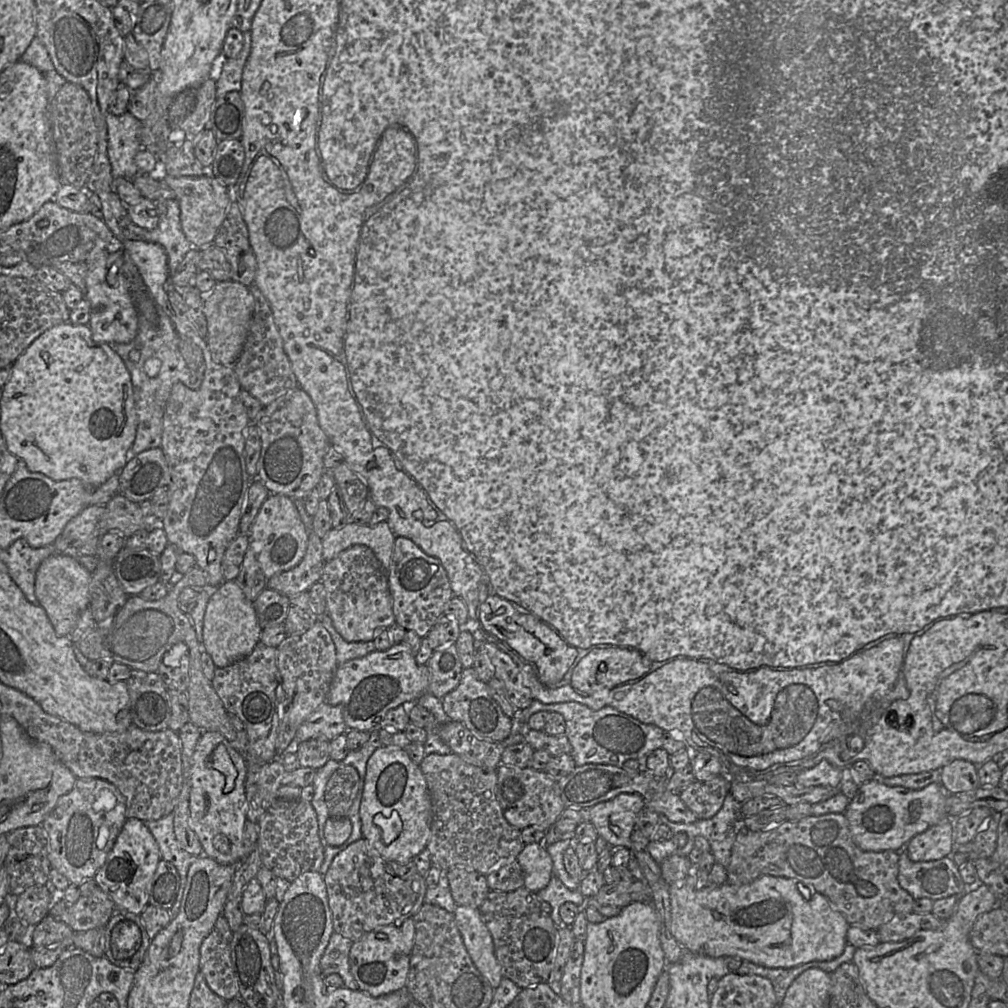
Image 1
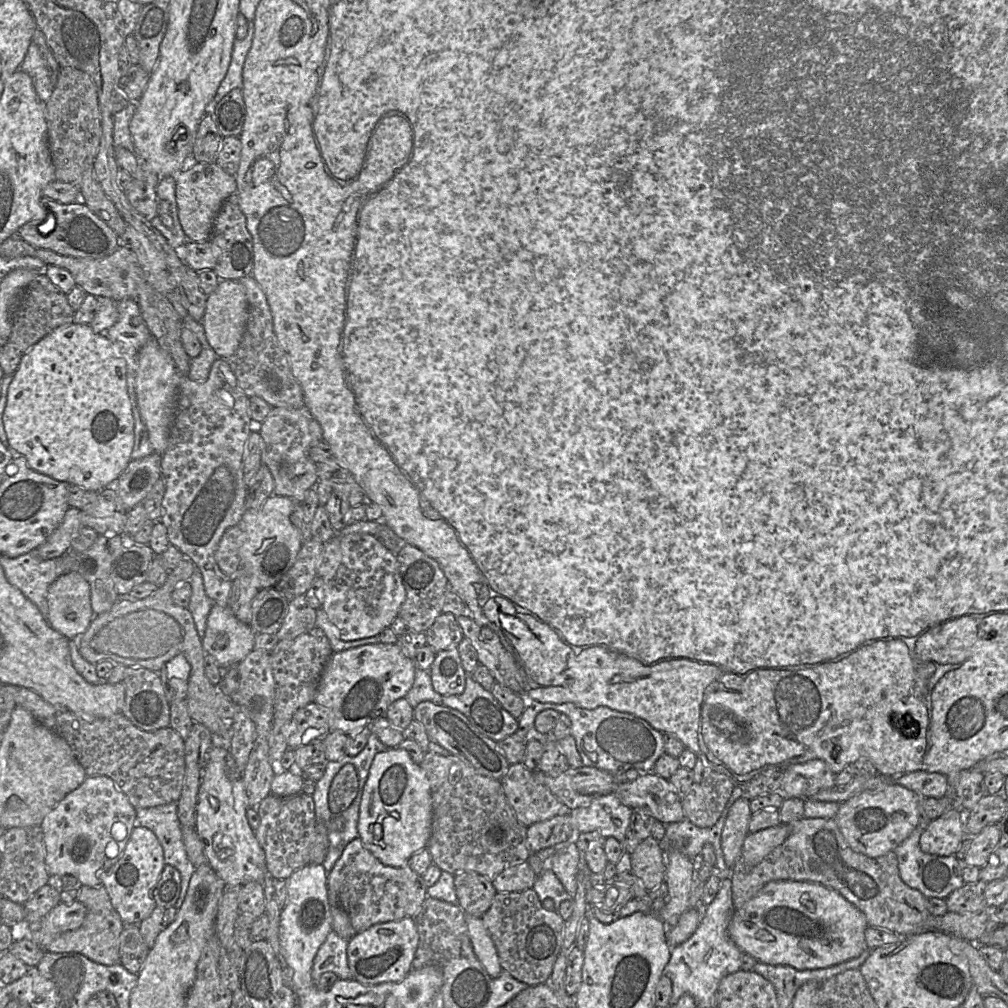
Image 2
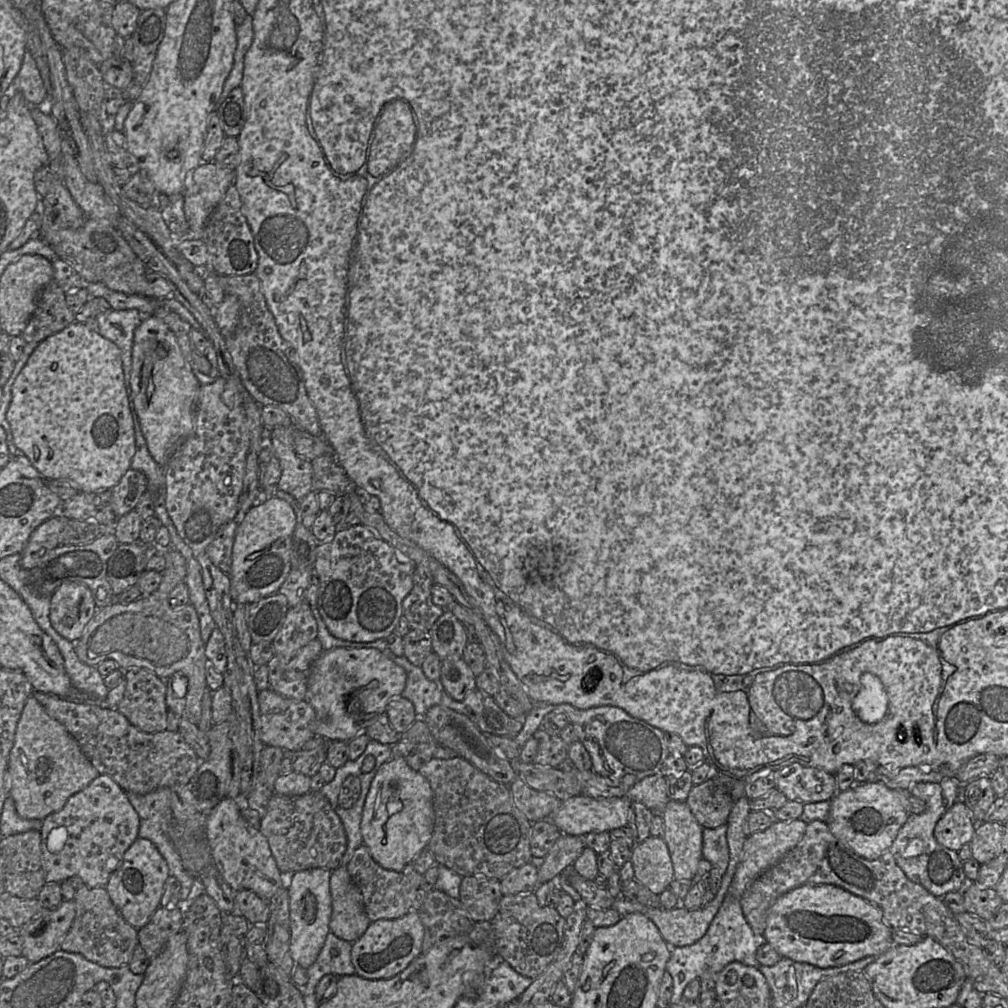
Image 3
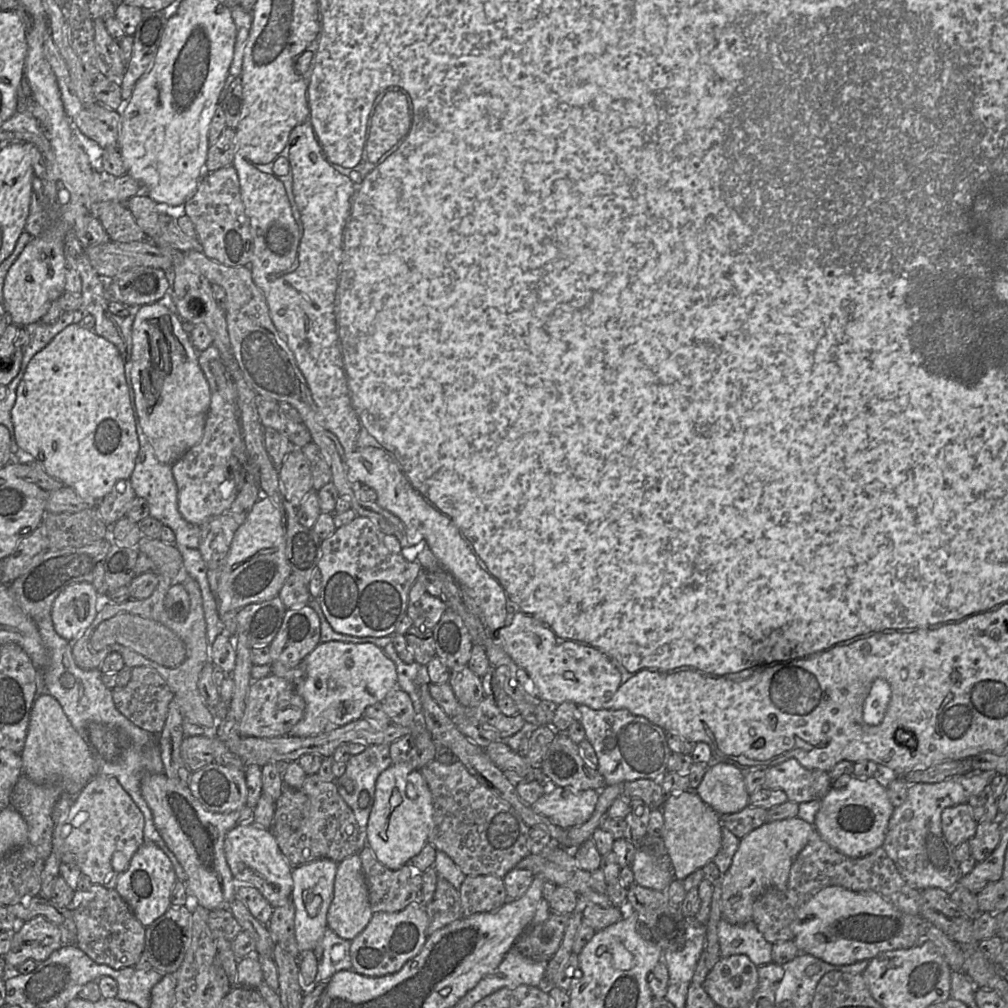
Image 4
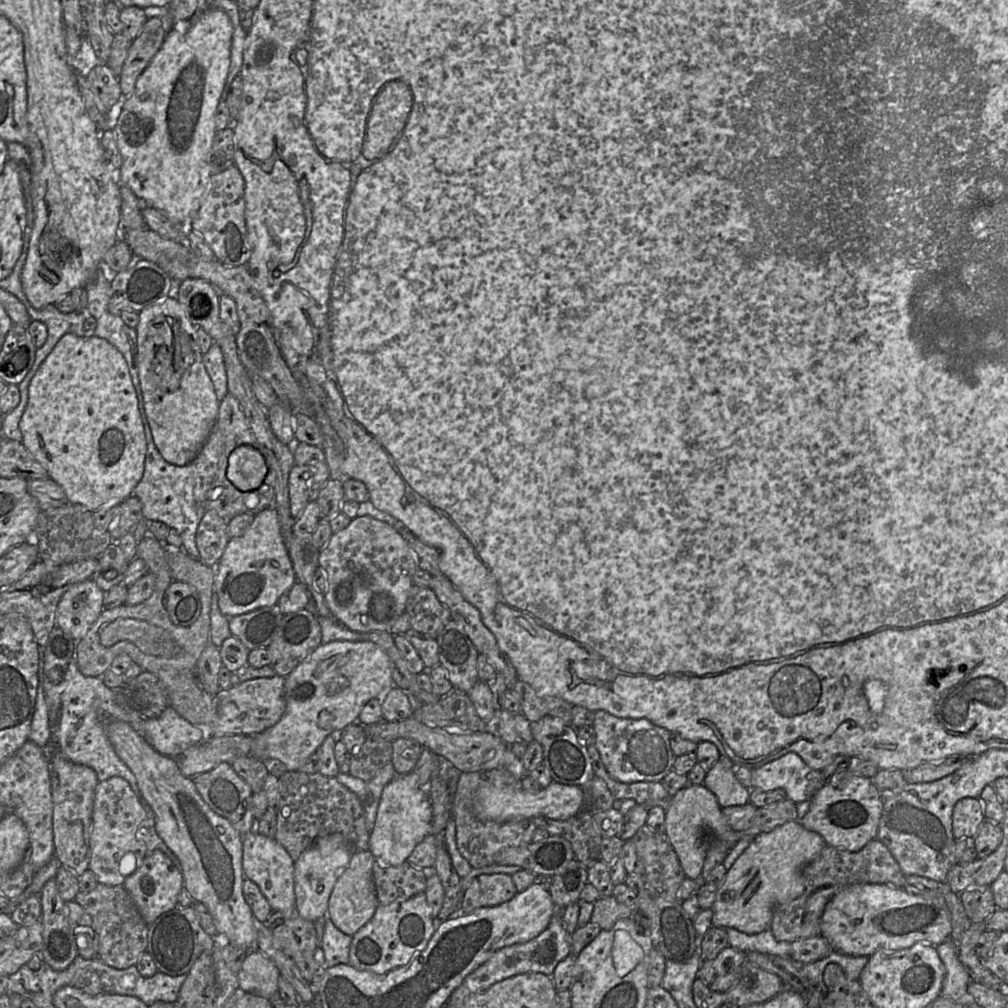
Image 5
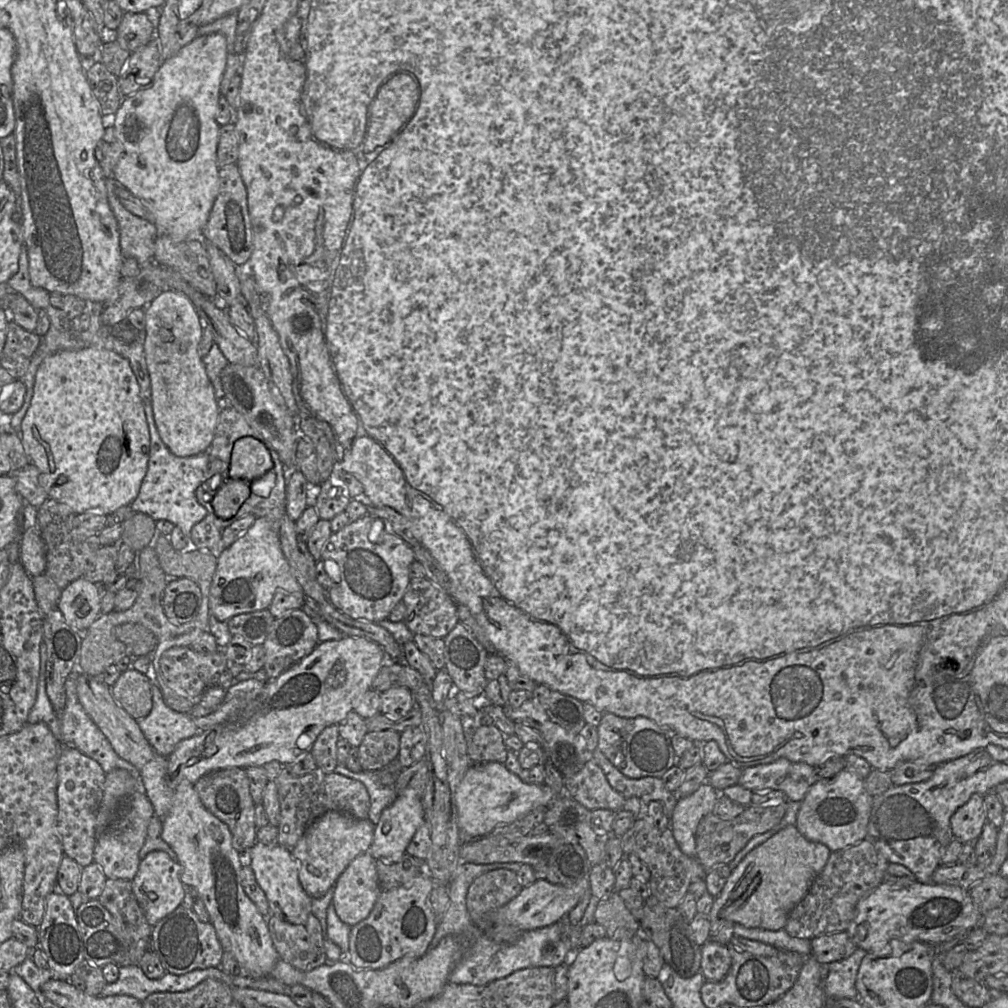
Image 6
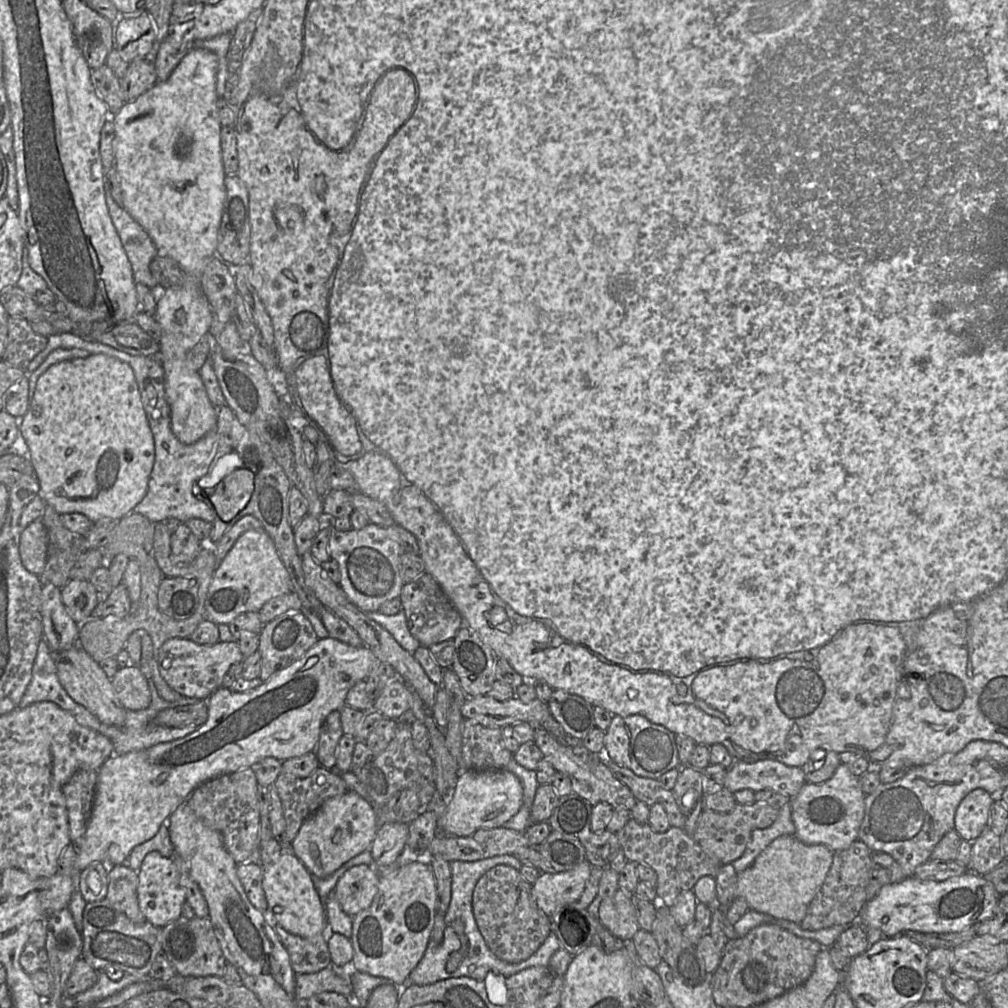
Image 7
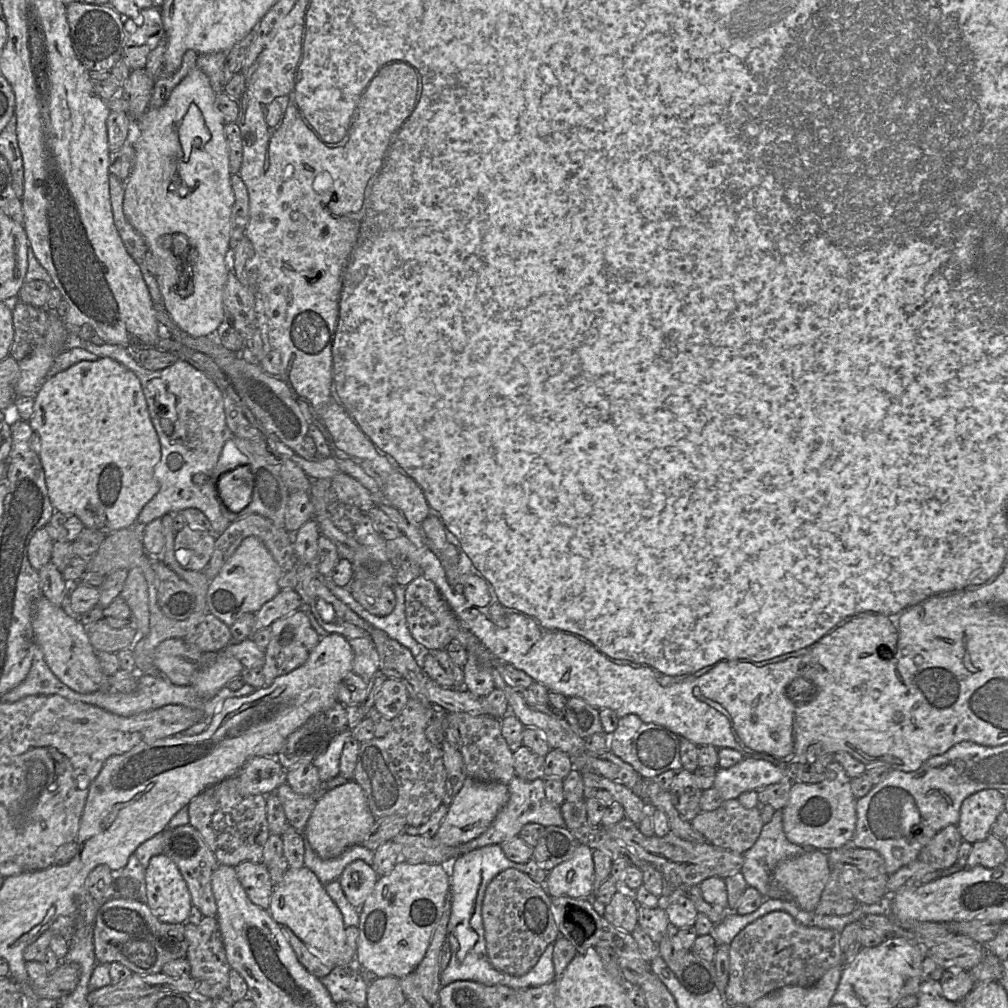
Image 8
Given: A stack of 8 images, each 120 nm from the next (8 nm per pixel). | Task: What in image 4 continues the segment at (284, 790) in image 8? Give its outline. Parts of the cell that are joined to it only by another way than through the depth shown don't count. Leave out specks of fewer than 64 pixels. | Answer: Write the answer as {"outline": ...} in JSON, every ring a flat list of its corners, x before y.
{"outline":[[318,774,307,775,300,790,310,800,310,810,308,816,296,830,289,832,272,832,281,852,288,860,292,868,317,859,330,859,336,863,340,863,348,856,357,853,359,826,353,811,340,796,336,783,334,781,327,782,322,780]]}

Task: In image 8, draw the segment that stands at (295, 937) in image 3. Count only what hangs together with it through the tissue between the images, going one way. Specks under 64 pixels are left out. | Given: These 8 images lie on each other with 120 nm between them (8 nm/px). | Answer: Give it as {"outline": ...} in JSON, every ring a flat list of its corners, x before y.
{"outline":[[353,780,335,787,316,803,303,836,322,859,332,859,351,846,361,844,371,830,375,817,372,815,362,788]]}

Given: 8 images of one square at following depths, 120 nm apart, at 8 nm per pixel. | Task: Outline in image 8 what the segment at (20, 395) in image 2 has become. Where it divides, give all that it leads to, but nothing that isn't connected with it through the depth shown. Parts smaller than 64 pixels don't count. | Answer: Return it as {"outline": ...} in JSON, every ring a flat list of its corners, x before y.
{"outline":[[99,358,95,361,80,361,47,379,34,397,34,412,27,422,40,439,39,458,45,475,49,500,54,511,65,515,75,515,86,528,98,529,108,535,135,524,143,507,158,493,160,486,154,477,154,469,161,457,159,437,151,421,139,379,116,360]]}

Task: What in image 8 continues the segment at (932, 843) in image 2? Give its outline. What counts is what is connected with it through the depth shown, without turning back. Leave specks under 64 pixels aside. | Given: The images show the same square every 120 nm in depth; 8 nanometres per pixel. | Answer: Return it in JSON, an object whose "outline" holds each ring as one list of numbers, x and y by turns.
{"outline":[[983,789,967,797,960,809,957,824,962,839,971,844,991,833,1001,812,1005,810,1005,794,996,789]]}

